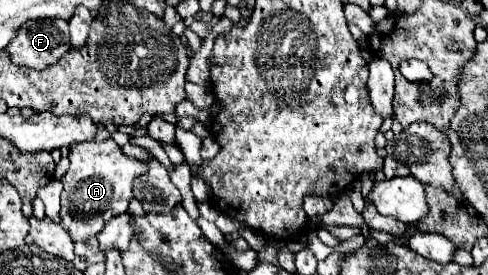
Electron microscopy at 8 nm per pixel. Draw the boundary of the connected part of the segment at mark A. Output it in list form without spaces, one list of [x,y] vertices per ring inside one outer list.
[[[113,139],[75,143],[69,147],[71,167],[63,175],[63,209],[61,225],[73,241],[97,235],[111,215],[121,215],[133,199],[133,179],[147,173],[147,165],[127,157]]]

